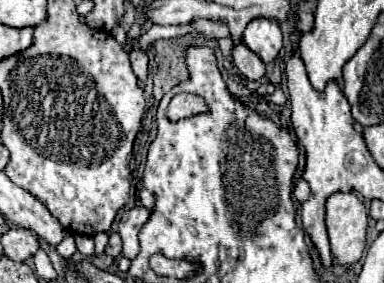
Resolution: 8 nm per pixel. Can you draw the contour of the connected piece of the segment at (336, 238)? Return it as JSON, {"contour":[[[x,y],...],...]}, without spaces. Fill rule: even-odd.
{"contour":[[[334,193],[328,197],[326,227],[336,261],[340,265],[360,261],[366,247],[368,213],[354,193]]]}

